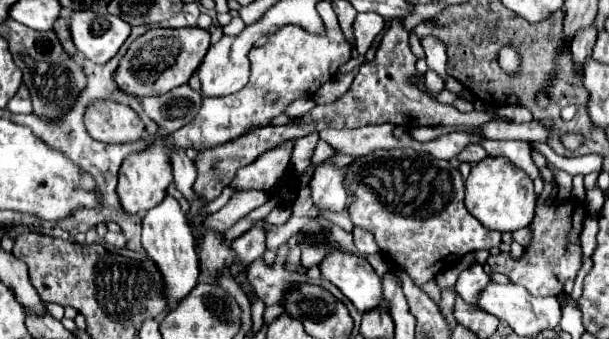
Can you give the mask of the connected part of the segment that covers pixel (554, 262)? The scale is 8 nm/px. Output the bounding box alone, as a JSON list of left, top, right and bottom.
[488,183,586,297]

